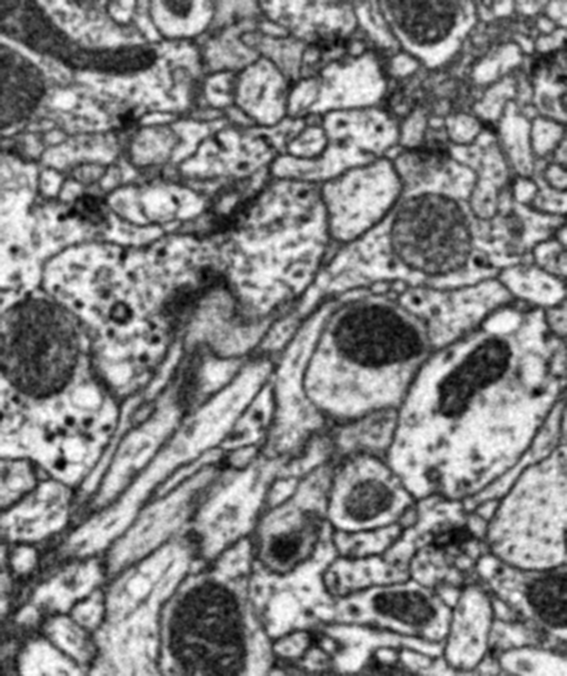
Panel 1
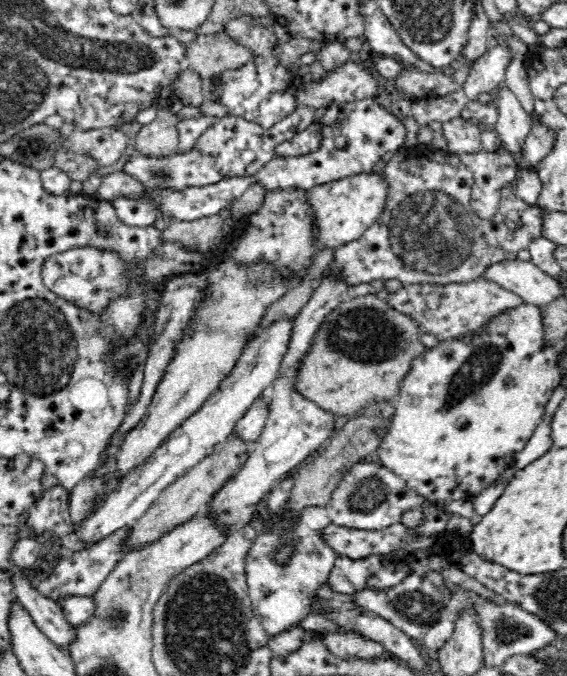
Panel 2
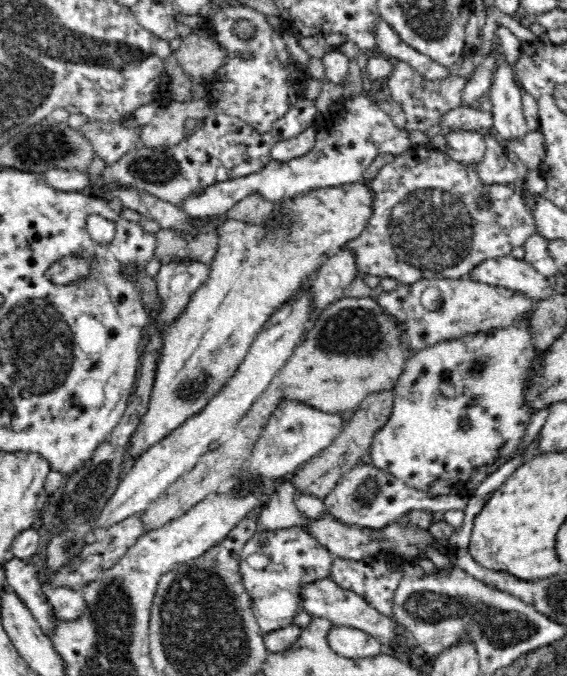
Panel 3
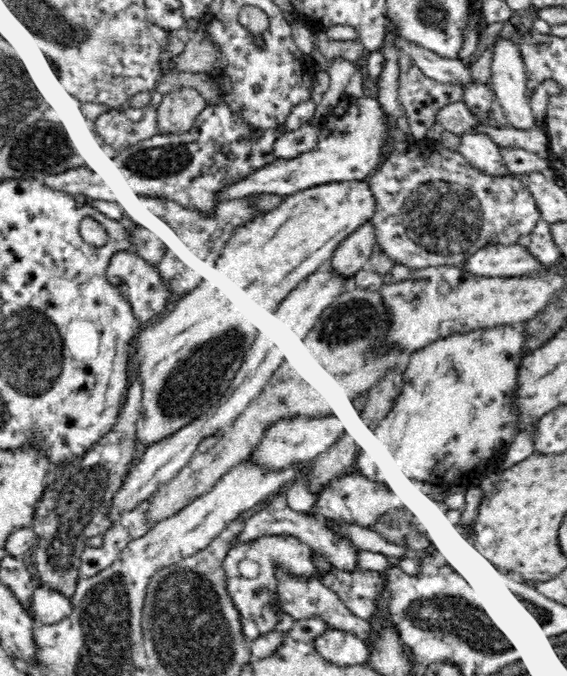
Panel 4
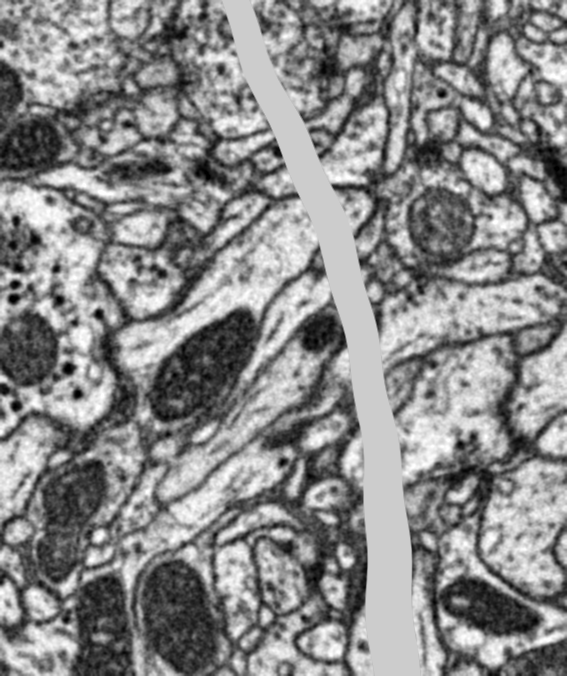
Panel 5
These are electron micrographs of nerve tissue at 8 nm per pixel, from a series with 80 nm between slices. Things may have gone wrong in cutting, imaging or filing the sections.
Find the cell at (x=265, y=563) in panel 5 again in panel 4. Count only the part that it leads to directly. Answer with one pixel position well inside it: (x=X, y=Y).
(x=303, y=600)

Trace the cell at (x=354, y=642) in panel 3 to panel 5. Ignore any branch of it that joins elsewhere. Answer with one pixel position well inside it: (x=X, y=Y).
(x=329, y=643)

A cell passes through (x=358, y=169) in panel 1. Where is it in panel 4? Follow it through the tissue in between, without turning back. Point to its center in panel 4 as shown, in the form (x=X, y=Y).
(x=186, y=362)

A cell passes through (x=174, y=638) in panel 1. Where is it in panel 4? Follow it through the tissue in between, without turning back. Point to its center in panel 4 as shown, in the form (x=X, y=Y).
(x=194, y=643)

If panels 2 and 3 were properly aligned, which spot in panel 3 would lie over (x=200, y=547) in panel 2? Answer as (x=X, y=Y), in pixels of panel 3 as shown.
(x=200, y=547)

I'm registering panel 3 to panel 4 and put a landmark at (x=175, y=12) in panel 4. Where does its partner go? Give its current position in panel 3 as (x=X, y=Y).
(x=163, y=22)

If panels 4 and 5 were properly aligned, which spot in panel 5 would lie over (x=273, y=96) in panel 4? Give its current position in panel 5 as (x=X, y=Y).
(x=252, y=106)

